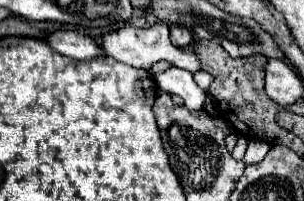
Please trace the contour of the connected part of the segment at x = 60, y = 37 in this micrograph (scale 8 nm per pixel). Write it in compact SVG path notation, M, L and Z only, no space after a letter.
M55 31L49 35L47 43L61 55L67 55L77 61L87 61L105 55L101 45L97 45L89 35L79 31Z

